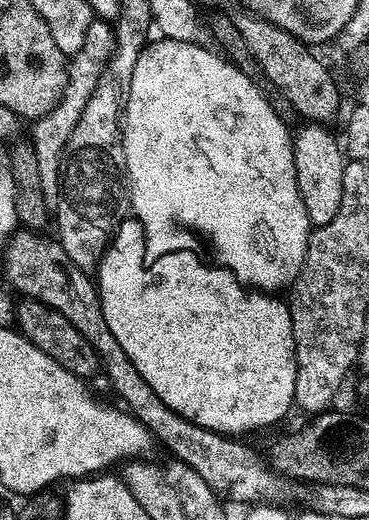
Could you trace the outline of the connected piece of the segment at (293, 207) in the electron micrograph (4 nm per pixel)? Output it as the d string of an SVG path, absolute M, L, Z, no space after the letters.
M161 38L161 43L149 42L143 53L138 57L138 61L134 65L134 77L130 81L130 89L128 90L127 100L122 108L122 134L124 137L124 144L127 146L127 156L126 156L126 169L128 170L128 180L131 183L131 200L130 200L130 211L135 218L140 220L140 224L144 227L144 234L149 240L152 239L168 239L172 235L172 230L175 227L185 227L188 231L197 231L200 235L205 235L206 238L212 242L212 247L214 250L218 251L222 256L226 257L226 265L229 270L236 275L236 278L240 280L241 283L247 285L252 289L259 289L265 293L280 293L280 290L291 288L292 284L295 283L296 279L300 275L300 270L304 264L304 258L308 252L308 241L310 238L310 232L313 230L311 221L308 219L308 209L304 204L302 193L300 192L298 181L296 180L296 150L293 147L294 135L291 131L288 132L288 127L286 124L280 120L280 115L278 112L272 108L272 103L270 100L264 96L264 91L247 75L245 68L243 66L237 65L231 58L225 57L223 54L215 55L212 51L207 51L204 47L199 47L199 42L184 42L182 40L174 40Z

